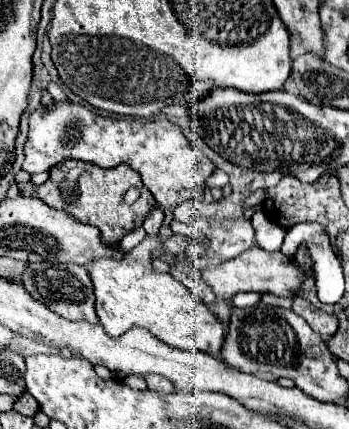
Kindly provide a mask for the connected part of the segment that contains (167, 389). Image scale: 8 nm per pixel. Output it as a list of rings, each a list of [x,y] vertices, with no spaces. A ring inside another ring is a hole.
[[[148,374],[143,376],[145,381],[147,382],[148,389],[161,392],[161,393],[172,393],[174,391],[173,384],[162,376],[158,376],[156,374]]]

